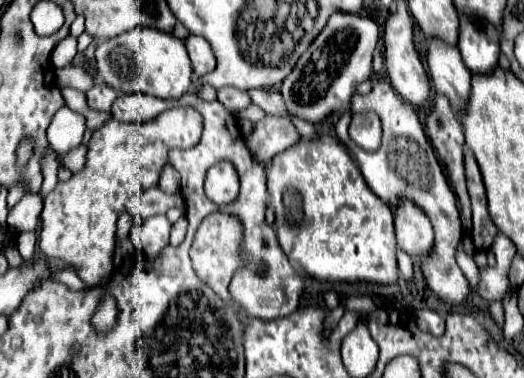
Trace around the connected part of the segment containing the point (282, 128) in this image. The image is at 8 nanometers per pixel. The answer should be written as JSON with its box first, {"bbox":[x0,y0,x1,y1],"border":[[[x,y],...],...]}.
{"bbox":[246,115,300,161],"border":[[[266,115],[262,121],[254,123],[254,131],[246,137],[246,143],[256,159],[268,161],[278,151],[284,151],[284,147],[294,145],[298,139],[300,135],[288,119]]]}

